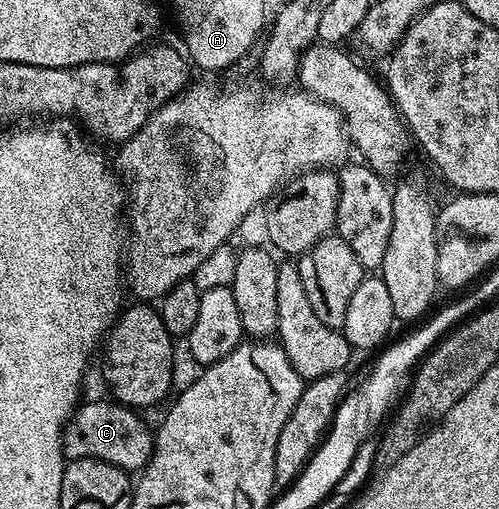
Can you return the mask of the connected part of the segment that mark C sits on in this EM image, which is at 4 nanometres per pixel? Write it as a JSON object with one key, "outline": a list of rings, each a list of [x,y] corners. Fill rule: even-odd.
{"outline":[[[114,399],[91,401],[80,404],[71,415],[71,420],[63,426],[63,456],[77,459],[101,459],[113,463],[113,467],[128,471],[142,470],[155,451],[155,435],[152,426],[142,421],[136,410],[120,405]]]}

